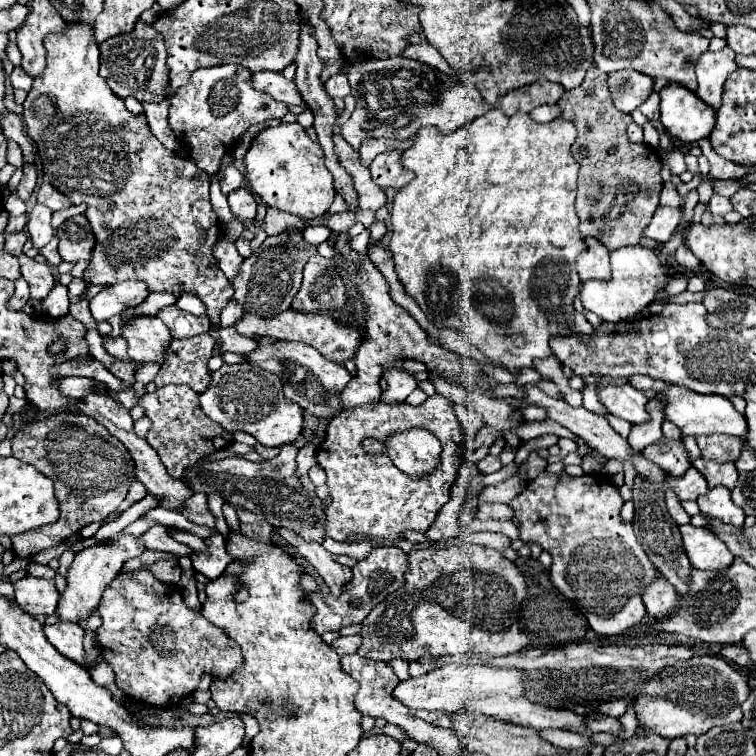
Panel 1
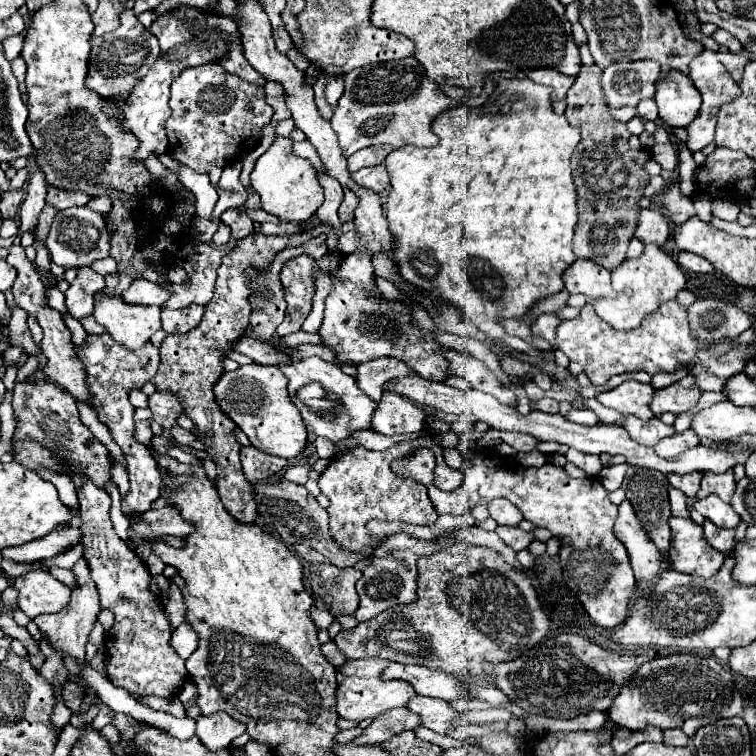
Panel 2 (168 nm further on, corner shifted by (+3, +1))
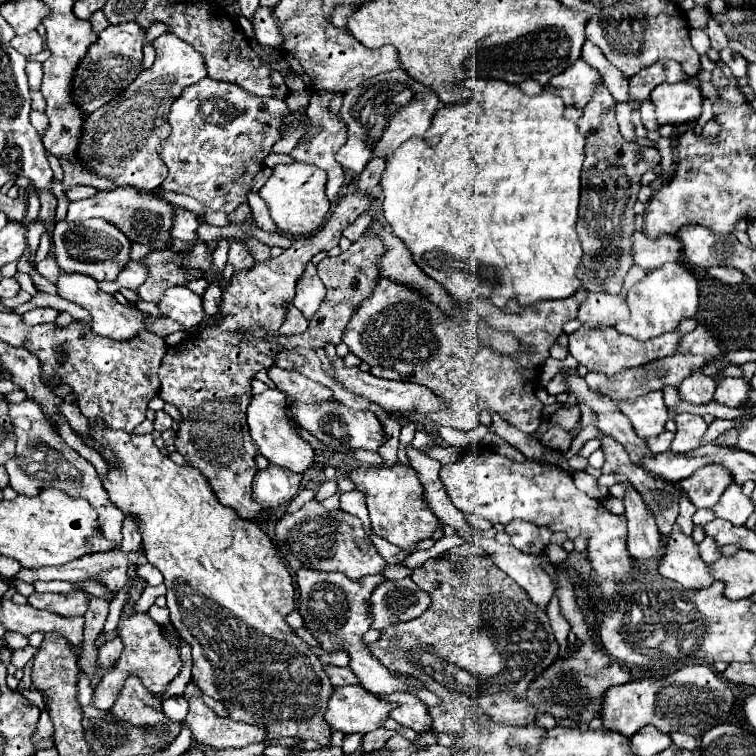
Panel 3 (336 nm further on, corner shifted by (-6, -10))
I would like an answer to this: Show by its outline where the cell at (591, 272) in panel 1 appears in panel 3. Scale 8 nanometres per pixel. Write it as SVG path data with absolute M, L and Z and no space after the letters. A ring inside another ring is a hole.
M587 292L587 300L581 304L577 316L585 326L597 326L597 324L613 326L619 320L629 318L629 306L619 294Z

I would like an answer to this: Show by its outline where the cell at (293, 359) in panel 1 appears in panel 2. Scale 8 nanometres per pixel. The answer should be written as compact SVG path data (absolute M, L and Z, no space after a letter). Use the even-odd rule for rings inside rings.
M308 357L290 365L280 365L280 371L288 377L288 391L292 403L298 407L304 423L316 433L334 443L346 439L356 429L368 429L376 403L362 393L356 379L342 373L338 365L326 363L320 357Z

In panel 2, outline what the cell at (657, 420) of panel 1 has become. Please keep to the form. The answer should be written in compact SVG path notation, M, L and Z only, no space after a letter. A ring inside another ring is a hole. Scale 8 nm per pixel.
M686 375L684 379L676 381L670 387L656 389L654 401L652 401L652 411L654 411L656 417L660 413L666 413L666 411L672 411L674 415L678 415L678 413L692 409L698 403L696 397L700 399L700 395L702 393L696 385L696 379L692 375Z

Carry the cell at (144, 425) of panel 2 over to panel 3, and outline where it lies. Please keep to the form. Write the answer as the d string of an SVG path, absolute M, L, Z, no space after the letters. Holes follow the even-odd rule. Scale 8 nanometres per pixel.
M97 424L91 426L91 436L99 446L111 448L119 460L121 470L109 466L111 472L107 480L103 480L103 486L113 504L125 514L139 518L149 564L165 578L171 624L193 648L193 678L197 686L221 702L231 720L263 728L267 738L313 738L327 748L333 730L325 724L323 716L335 688L319 656L285 620L287 614L297 610L293 574L289 566L277 558L269 536L253 522L239 518L233 508L223 506L209 480L197 468L177 466L171 458L163 456L151 434L137 436Z

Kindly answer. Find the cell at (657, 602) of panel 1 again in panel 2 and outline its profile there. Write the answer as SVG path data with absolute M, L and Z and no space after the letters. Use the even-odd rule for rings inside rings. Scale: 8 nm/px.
M624 499L618 505L618 519L614 525L614 533L628 551L638 585L640 587L652 585L660 575L662 555L656 549L656 545L652 545L650 537L644 533L644 527L640 525L628 499Z

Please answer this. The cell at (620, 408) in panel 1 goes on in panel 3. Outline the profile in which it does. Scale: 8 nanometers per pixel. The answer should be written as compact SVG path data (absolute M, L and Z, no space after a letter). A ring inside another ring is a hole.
M649 392L635 400L621 400L617 408L631 420L637 436L649 438L659 436L669 418L669 410L663 402L663 392Z

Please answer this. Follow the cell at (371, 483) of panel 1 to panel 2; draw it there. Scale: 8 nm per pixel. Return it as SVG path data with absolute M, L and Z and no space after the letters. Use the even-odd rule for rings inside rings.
M426 433L428 437L426 439L422 439L422 441L418 441L418 443L398 443L398 445L394 445L394 447L390 447L390 451L366 451L364 447L354 447L352 451L346 451L344 455L340 455L340 457L332 457L332 461L330 461L330 465L326 467L326 471L320 475L320 479L318 479L318 487L320 487L320 491L330 499L330 507L328 507L328 513L330 513L330 535L334 537L334 541L342 547L342 549L350 549L350 551L362 551L364 547L368 547L368 545L374 545L376 541L380 541L380 539L376 539L376 537L372 537L368 531L366 531L366 523L370 521L370 519L380 519L380 521L404 521L404 523L412 523L412 525L434 525L436 523L436 519L438 519L438 513L436 513L436 509L434 509L434 505L432 505L432 501L428 499L428 491L426 491L426 487L424 485L420 485L420 483L416 483L414 479L404 479L404 477L398 477L396 473L392 473L392 461L394 459L400 459L400 457L408 457L408 455L412 455L412 451L416 451L416 449L422 449L422 447L428 447L428 449L432 449L432 453L434 453L434 457L436 457L436 467L434 467L434 477L436 477L436 483L444 483L444 489L446 491L450 491L450 489L454 489L454 487L458 487L460 483L462 483L462 473L458 471L458 469L450 469L446 463L444 463L444 457L442 457L442 447L440 445L436 445L436 443L432 443L432 437L430 437L430 433Z

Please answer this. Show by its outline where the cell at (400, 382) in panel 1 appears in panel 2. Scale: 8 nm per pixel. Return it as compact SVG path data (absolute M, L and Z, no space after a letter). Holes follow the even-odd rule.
M382 393L378 409L372 417L374 431L382 435L396 435L396 433L412 433L422 431L424 425L424 411L420 405L398 397L396 393Z

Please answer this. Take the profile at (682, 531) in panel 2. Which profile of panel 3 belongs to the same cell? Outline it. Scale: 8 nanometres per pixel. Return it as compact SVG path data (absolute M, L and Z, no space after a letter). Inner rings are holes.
M673 524L665 556L659 564L659 574L679 582L683 588L689 590L709 588L715 578L709 572L709 564L701 560L697 548L697 542L691 536L683 534L677 524Z

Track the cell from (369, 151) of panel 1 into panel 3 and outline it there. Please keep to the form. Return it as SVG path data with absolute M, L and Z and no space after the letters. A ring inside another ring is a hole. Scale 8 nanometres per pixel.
M373 158L373 160L369 160L369 164L365 166L365 170L359 174L357 188L365 192L365 190L373 190L375 186L379 186L381 176L385 172L385 166L387 166L385 158Z

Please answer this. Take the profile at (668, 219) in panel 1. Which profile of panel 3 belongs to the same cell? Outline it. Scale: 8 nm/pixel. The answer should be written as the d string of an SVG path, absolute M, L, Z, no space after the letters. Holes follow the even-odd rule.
M645 232L633 234L633 260L645 272L659 268L665 262L677 262L681 254L681 244L675 236L663 234L657 238L649 238Z

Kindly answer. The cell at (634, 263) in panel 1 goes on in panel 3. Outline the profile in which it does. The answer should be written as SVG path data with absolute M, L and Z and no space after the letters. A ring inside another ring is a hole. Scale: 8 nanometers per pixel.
M677 262L663 264L661 268L645 274L641 282L629 288L627 292L627 304L631 310L629 322L619 322L613 328L621 334L627 334L635 340L649 340L655 336L661 336L665 332L671 332L679 326L683 316L693 316L697 312L699 304L699 292L697 292L697 280Z

